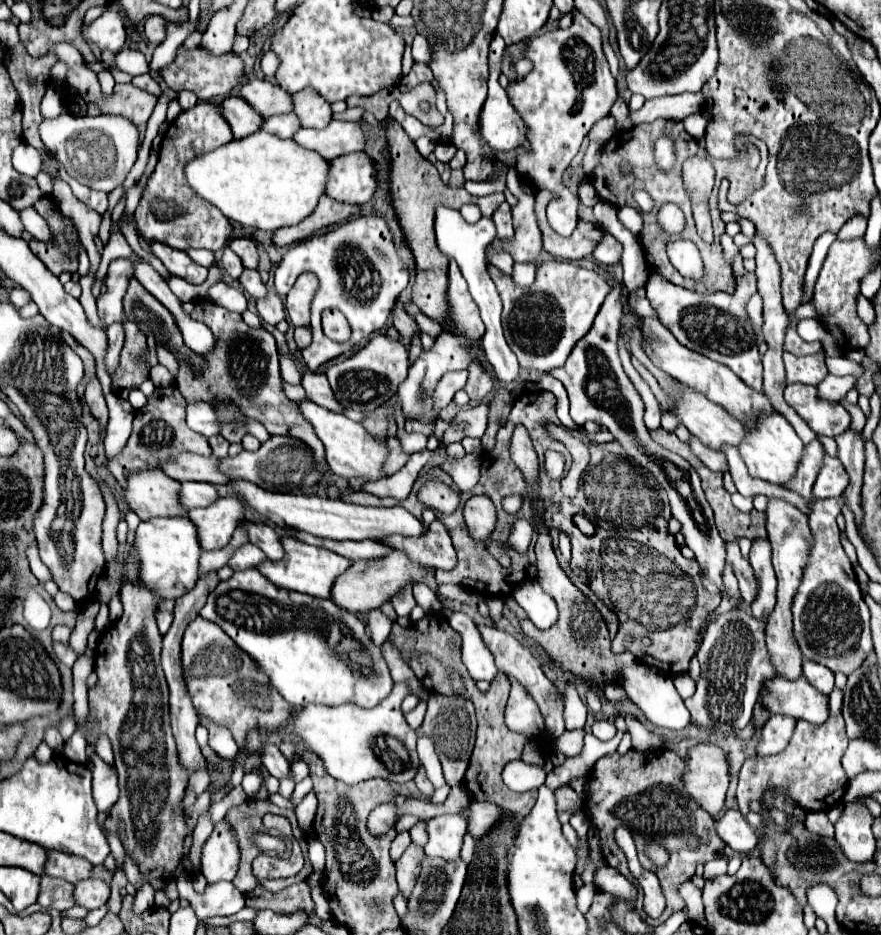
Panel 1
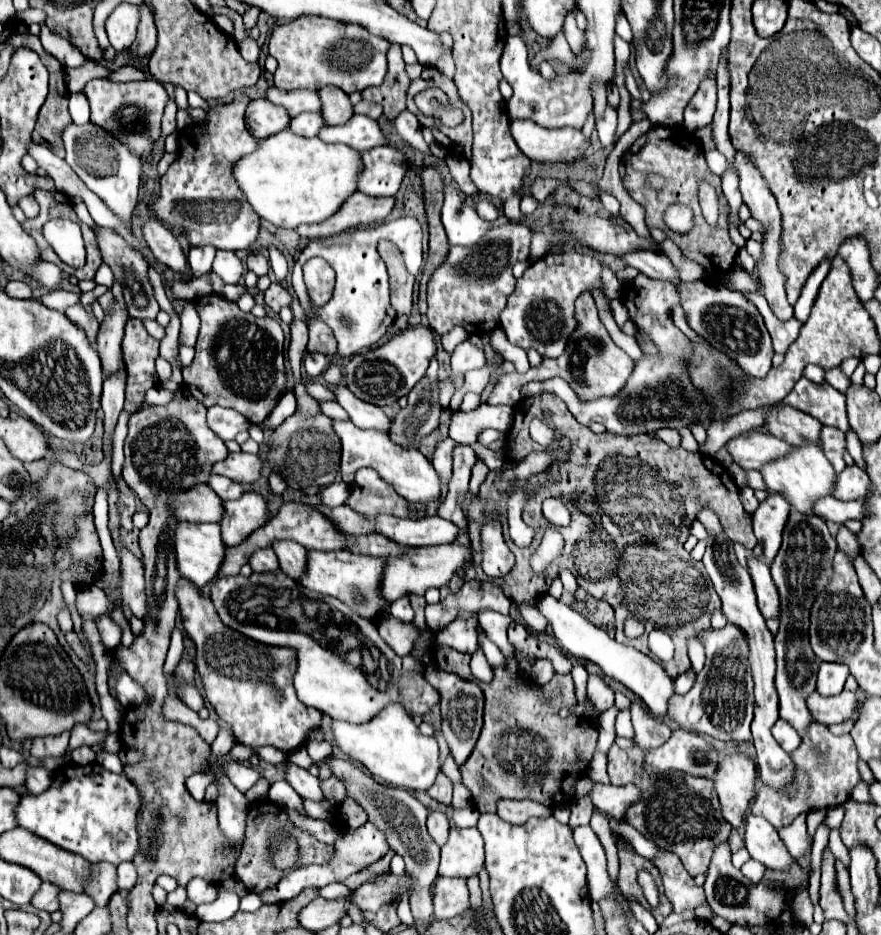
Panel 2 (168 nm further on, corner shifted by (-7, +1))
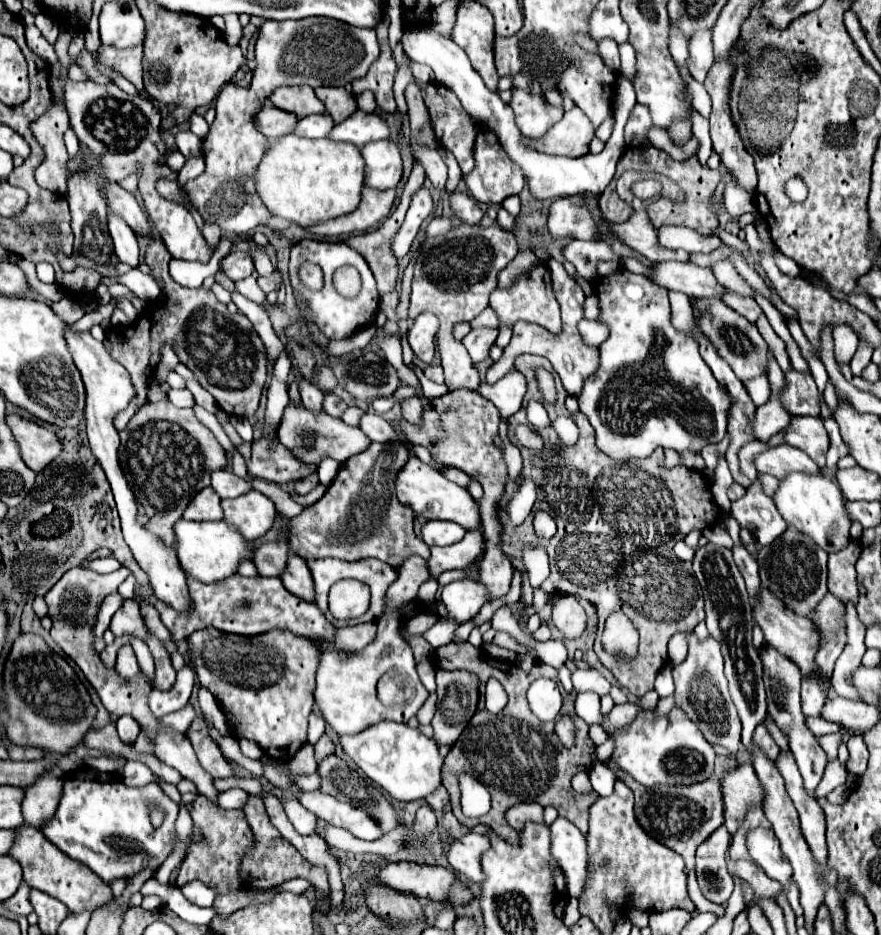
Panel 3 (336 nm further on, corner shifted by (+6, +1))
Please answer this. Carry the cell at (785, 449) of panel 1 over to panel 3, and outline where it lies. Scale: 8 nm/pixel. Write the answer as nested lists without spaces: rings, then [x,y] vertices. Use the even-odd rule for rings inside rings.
[[[792,472],[790,476],[780,480],[780,488],[774,494],[774,502],[788,528],[794,528],[806,536],[810,536],[822,550],[828,554],[838,552],[850,544],[850,526],[852,520],[846,512],[846,500],[840,488],[824,474],[806,476],[800,472]]]

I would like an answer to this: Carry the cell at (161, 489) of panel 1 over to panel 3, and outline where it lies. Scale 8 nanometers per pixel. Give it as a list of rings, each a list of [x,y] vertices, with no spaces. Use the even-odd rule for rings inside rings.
[[[208,486],[202,492],[198,492],[198,496],[188,504],[184,518],[186,520],[222,520],[224,512],[216,490]]]

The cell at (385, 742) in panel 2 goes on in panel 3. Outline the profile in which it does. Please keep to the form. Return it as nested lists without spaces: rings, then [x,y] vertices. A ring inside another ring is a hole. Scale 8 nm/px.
[[[382,722],[356,736],[340,736],[340,744],[344,752],[364,770],[364,774],[382,786],[394,800],[424,800],[442,784],[444,758],[438,752],[438,744],[408,724]]]

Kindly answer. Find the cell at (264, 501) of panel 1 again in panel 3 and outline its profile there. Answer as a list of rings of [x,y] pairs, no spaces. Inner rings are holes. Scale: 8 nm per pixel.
[[[426,522],[422,526],[422,538],[428,546],[450,546],[464,538],[466,530],[456,522]]]

